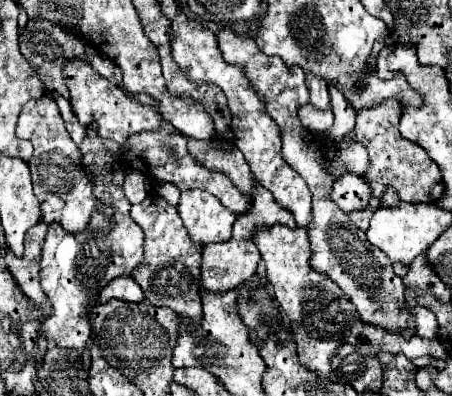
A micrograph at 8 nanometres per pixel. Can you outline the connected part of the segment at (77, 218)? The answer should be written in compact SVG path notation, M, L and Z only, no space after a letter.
M44 95L40 99L32 99L22 107L20 119L18 119L18 127L16 127L16 135L20 139L28 139L34 145L34 153L28 161L30 173L32 173L32 181L34 181L34 195L40 201L40 209L42 209L42 221L44 223L62 223L62 227L70 233L78 233L82 227L86 227L86 223L90 221L90 215L96 211L102 211L106 215L110 215L112 211L108 207L104 207L94 195L94 177L84 171L82 167L82 155L76 149L76 143L70 139L66 127L64 127L64 119L58 111L58 105L52 97Z

